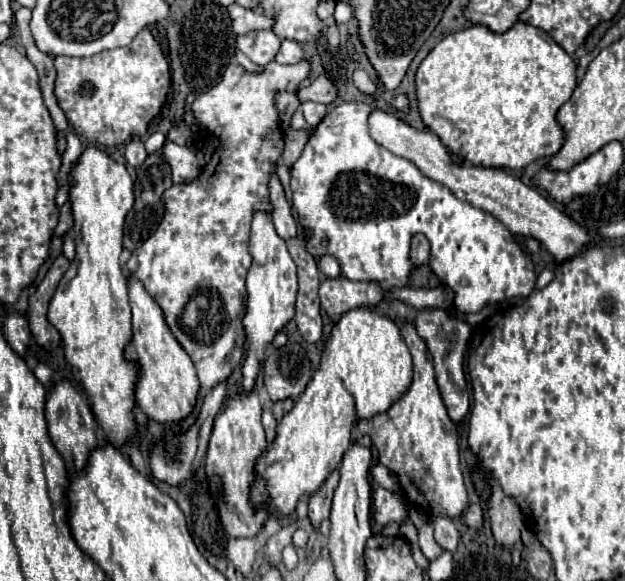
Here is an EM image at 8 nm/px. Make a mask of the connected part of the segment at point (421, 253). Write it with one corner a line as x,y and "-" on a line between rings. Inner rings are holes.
416,234
412,238
412,246
410,246
410,262
414,264
414,268
420,268
420,266
428,264
428,256
430,256
430,244
428,244
426,236

